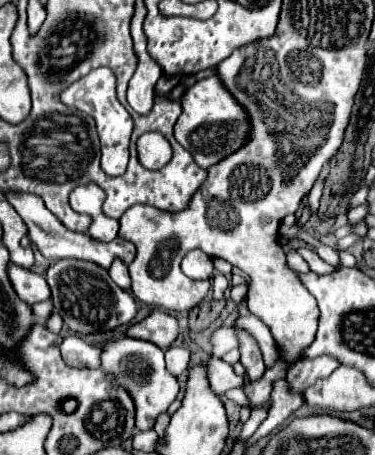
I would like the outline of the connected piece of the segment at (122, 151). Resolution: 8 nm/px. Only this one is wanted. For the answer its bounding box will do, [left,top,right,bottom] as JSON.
[59,67,133,177]

